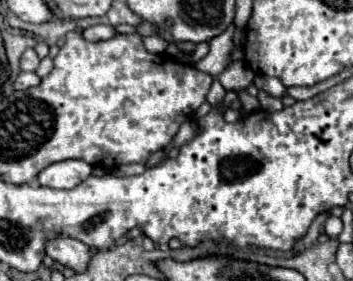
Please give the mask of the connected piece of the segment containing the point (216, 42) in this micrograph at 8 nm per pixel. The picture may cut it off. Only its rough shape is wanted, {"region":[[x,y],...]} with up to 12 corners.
{"region":[[234,24],[210,40],[196,68],[214,76],[232,64]]}

